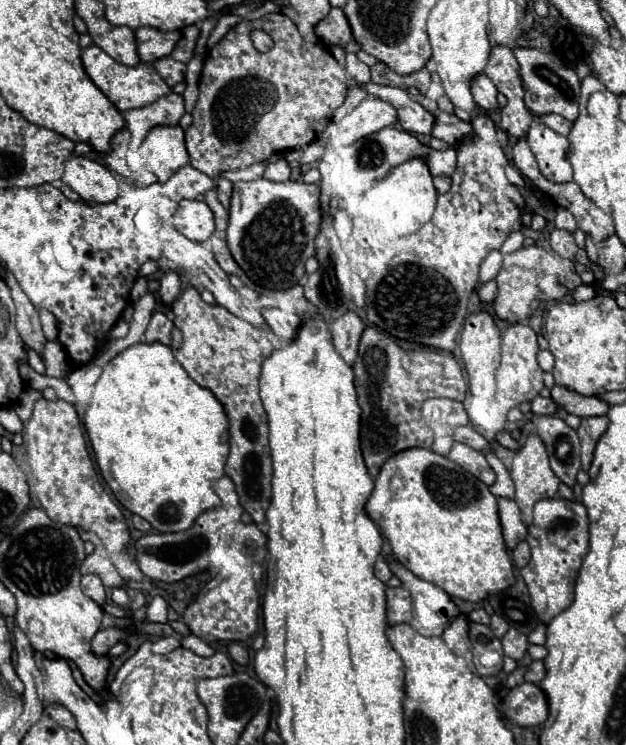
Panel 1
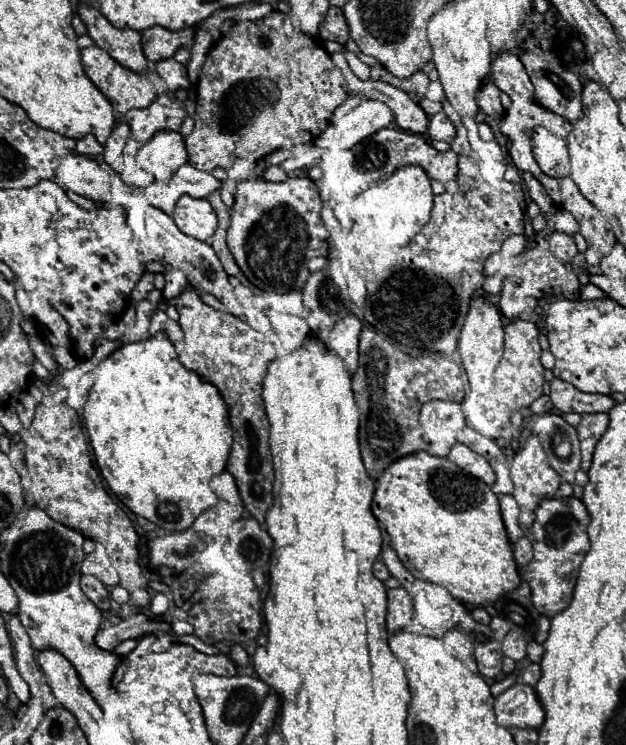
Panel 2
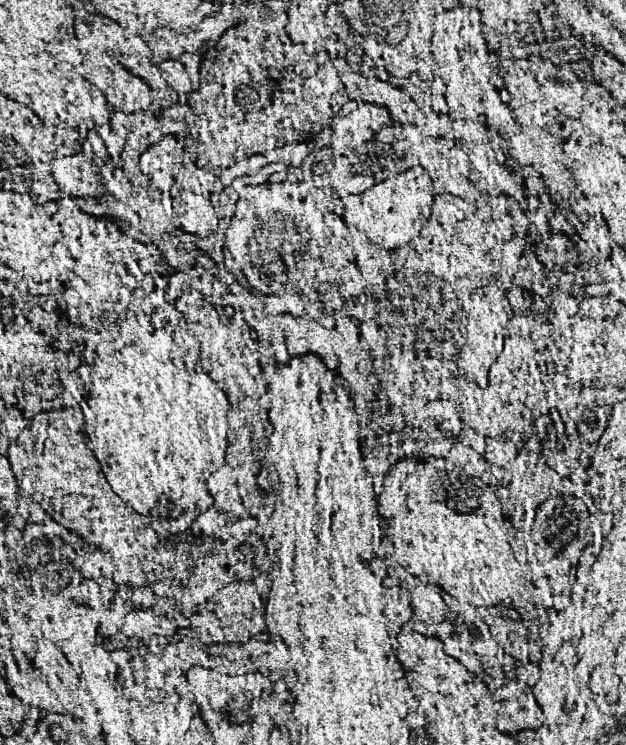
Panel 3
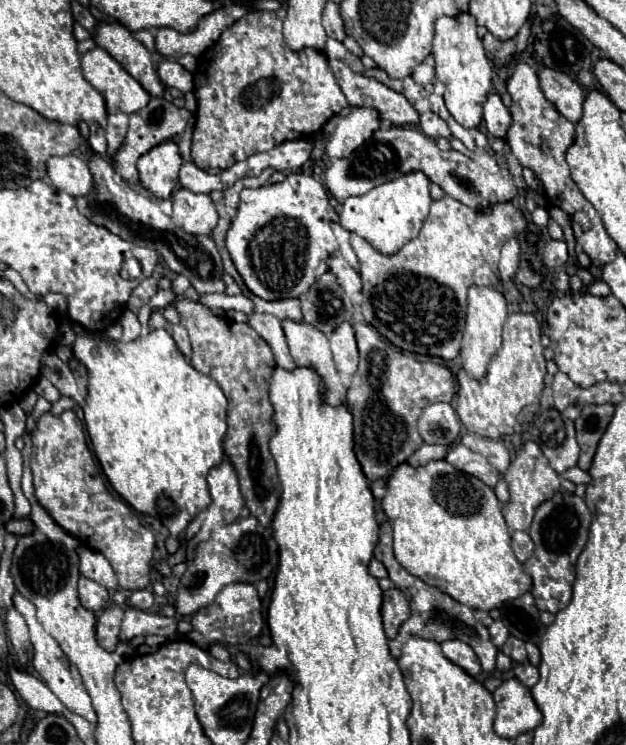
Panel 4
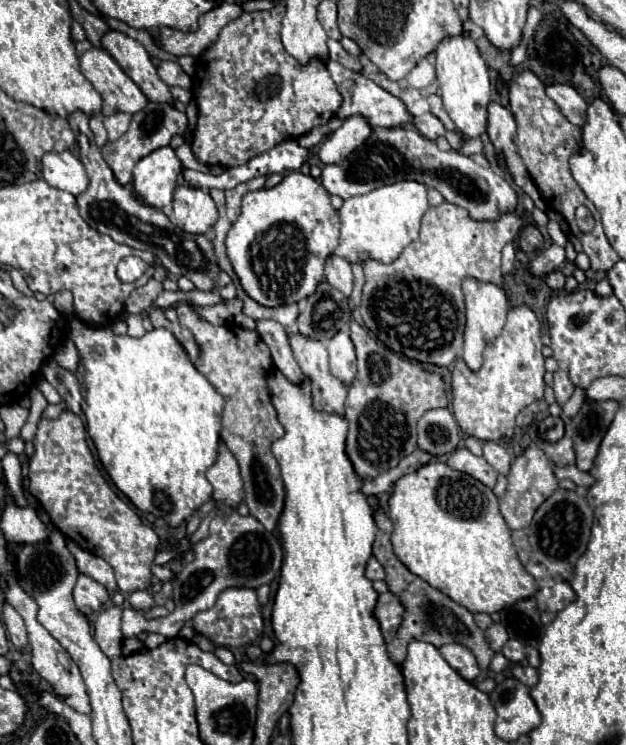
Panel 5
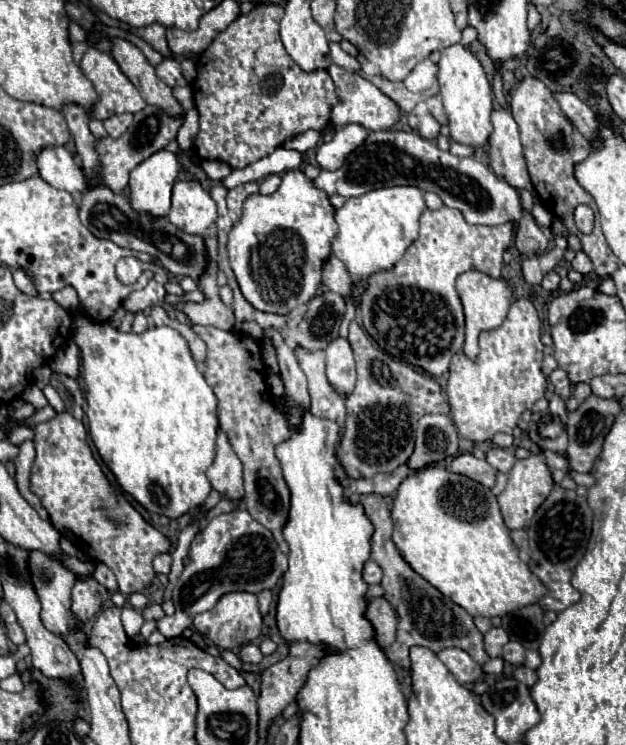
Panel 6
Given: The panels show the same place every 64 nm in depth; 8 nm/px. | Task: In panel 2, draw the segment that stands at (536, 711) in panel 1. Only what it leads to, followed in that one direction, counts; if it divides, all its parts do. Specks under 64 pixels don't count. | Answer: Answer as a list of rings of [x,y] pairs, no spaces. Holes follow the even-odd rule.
[[[520,680],[504,694],[500,694],[494,702],[494,710],[496,710],[496,720],[502,726],[538,728],[544,724],[544,704],[540,704],[536,688],[524,684],[524,680]]]

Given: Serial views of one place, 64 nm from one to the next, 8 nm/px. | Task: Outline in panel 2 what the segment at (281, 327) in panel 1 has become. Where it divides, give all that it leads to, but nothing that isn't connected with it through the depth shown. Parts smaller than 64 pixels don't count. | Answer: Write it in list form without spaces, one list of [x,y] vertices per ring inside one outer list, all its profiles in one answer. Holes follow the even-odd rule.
[[[268,312],[268,320],[274,326],[274,338],[282,350],[282,354],[298,348],[300,344],[306,342],[308,330],[312,328],[308,320],[292,314],[272,314]]]

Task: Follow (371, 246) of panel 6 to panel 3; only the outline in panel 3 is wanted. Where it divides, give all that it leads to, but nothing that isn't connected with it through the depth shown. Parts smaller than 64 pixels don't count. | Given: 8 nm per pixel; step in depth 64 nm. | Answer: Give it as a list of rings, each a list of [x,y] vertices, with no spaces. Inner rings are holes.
[[[408,168],[408,170],[400,172],[400,174],[396,174],[394,178],[388,178],[388,180],[384,180],[384,182],[380,182],[380,184],[374,184],[374,186],[372,186],[370,190],[366,190],[366,192],[362,192],[362,194],[358,194],[358,196],[352,196],[352,198],[348,200],[346,210],[344,210],[344,220],[346,220],[346,224],[356,226],[356,228],[362,230],[362,232],[366,232],[366,220],[376,222],[376,226],[370,226],[370,228],[374,228],[374,232],[378,232],[380,242],[382,242],[386,248],[392,248],[392,250],[394,250],[394,248],[408,246],[408,244],[420,234],[420,230],[424,228],[424,224],[428,222],[430,204],[432,204],[432,194],[430,194],[430,180],[428,180],[426,172],[420,170],[420,168]]]

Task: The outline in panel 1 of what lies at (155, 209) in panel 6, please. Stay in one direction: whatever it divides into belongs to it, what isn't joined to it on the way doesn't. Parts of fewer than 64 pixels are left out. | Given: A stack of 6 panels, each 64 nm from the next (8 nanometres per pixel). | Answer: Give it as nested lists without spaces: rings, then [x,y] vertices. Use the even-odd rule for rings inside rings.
[[[156,126],[148,132],[142,146],[138,148],[144,160],[144,166],[158,176],[158,182],[168,182],[172,174],[178,172],[184,164],[190,162],[190,156],[184,146],[184,128],[182,126]]]

